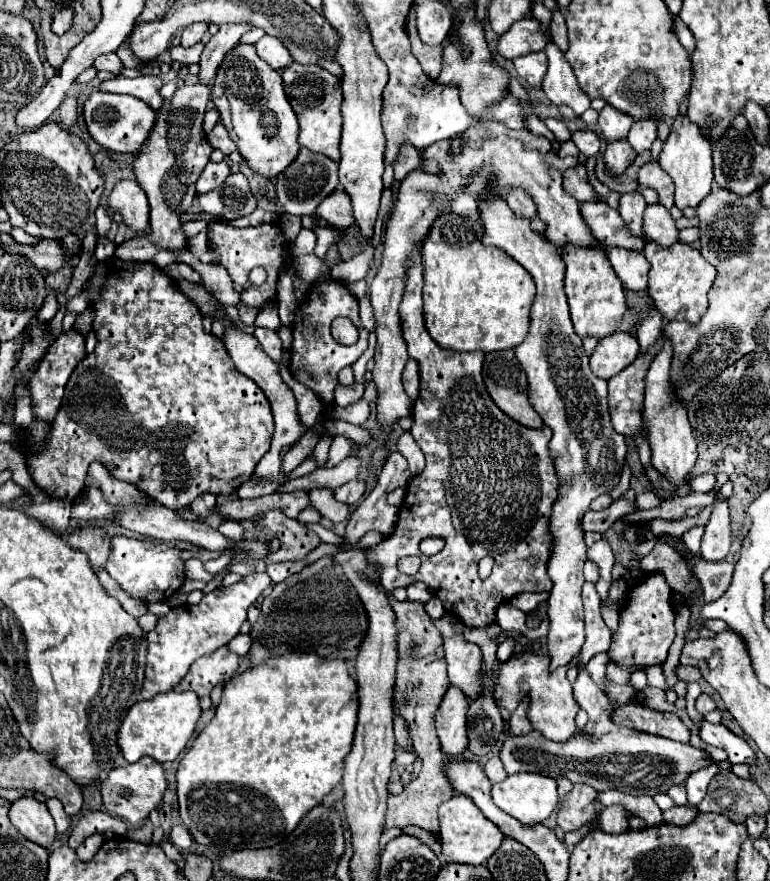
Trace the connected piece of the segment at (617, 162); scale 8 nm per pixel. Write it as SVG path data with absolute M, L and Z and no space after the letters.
M614 141L612 145L606 145L604 149L604 161L610 167L612 175L622 175L626 171L626 167L636 159L636 151L632 149L632 145L628 145L626 141Z

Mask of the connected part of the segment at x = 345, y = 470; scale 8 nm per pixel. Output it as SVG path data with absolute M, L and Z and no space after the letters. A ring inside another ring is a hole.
M350 455L344 461L340 461L336 467L332 467L332 469L320 467L306 477L298 477L298 479L288 481L288 485L282 485L278 491L298 491L298 489L310 491L312 487L336 489L336 487L344 485L346 481L356 479L358 467L360 467L360 459L354 459L354 455Z

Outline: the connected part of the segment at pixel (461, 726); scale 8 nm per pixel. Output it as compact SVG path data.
M450 685L446 691L438 713L436 713L436 731L440 737L442 753L448 757L458 757L468 747L466 737L466 709L470 701L464 691L456 685Z

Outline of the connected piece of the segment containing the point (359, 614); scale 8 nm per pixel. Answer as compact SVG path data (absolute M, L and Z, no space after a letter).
M330 555L276 583L260 609L258 621L250 627L250 667L262 665L266 659L284 655L286 651L328 657L338 649L358 649L368 629L368 617L356 589Z

